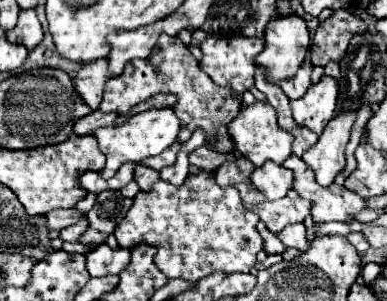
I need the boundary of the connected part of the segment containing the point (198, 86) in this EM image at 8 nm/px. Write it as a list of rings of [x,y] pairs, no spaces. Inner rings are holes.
[[[162,35],[154,49],[154,55],[150,55],[148,59],[130,61],[122,75],[108,79],[100,109],[104,113],[112,111],[112,113],[124,115],[140,101],[146,101],[158,93],[172,93],[178,97],[172,111],[178,115],[181,127],[186,127],[190,131],[202,129],[206,135],[206,145],[214,147],[214,151],[218,151],[218,153],[234,153],[236,151],[234,141],[230,139],[230,133],[228,133],[228,123],[234,119],[234,115],[238,115],[238,111],[242,107],[238,95],[234,95],[234,91],[230,91],[228,87],[218,87],[200,69],[194,55],[188,51],[188,47],[178,37]]]

